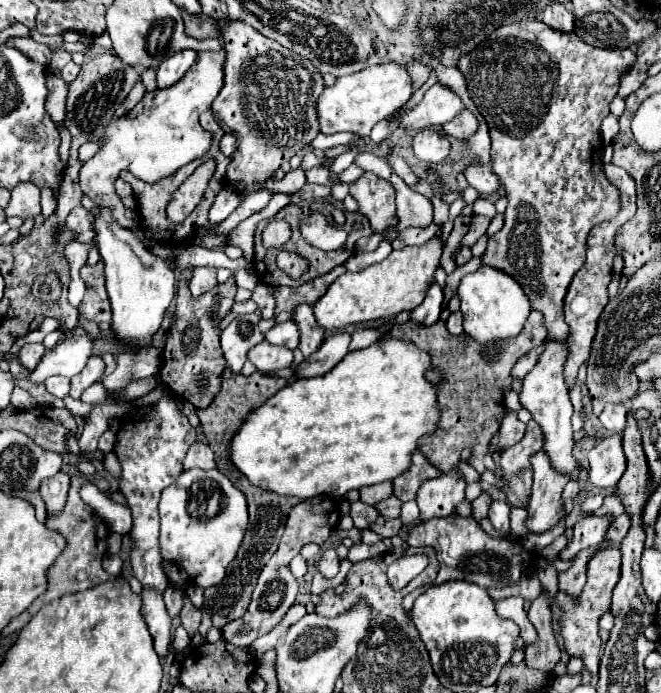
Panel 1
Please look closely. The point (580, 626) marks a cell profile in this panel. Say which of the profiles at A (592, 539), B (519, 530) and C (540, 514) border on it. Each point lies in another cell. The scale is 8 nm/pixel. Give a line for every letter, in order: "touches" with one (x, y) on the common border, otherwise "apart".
A: touches (606, 532)
B: apart
C: apart

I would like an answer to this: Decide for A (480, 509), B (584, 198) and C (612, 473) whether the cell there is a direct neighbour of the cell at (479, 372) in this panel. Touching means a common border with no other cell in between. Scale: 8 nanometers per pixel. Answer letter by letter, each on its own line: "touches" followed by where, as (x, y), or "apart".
A: apart
B: touches (543, 321)
C: apart

